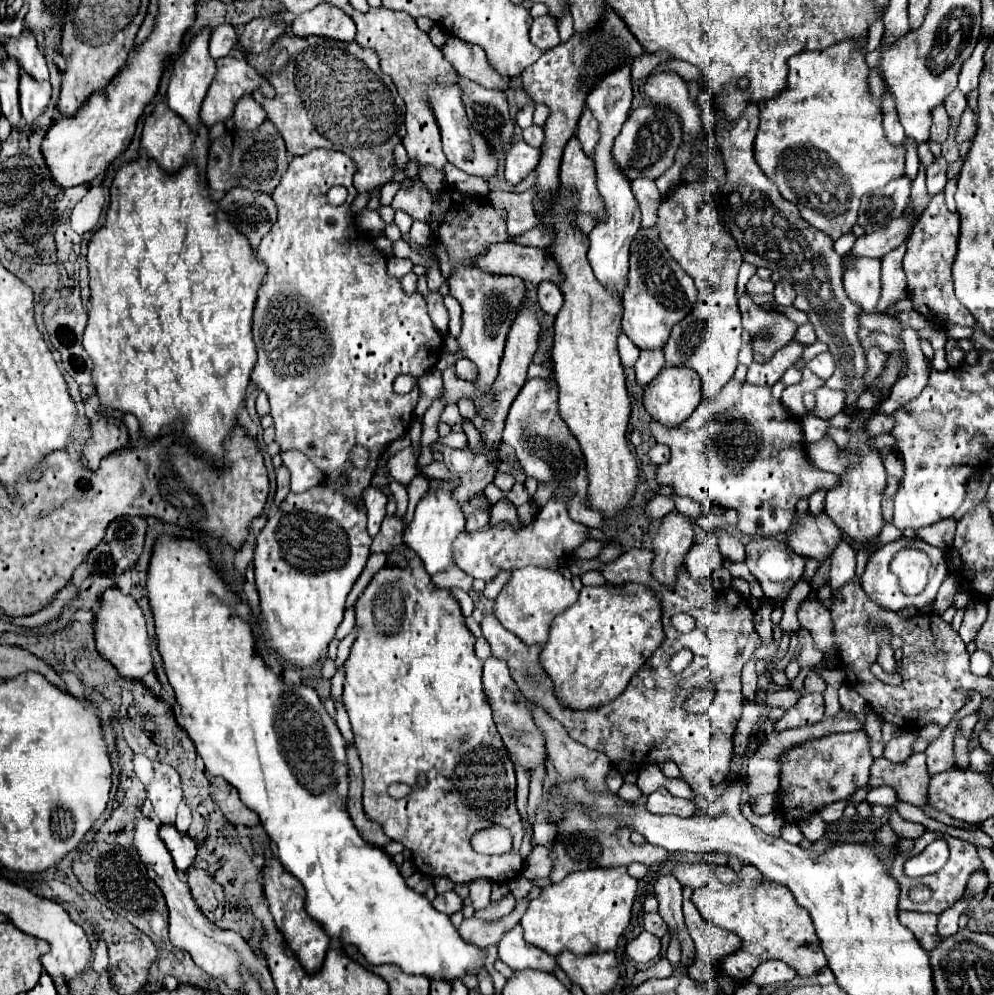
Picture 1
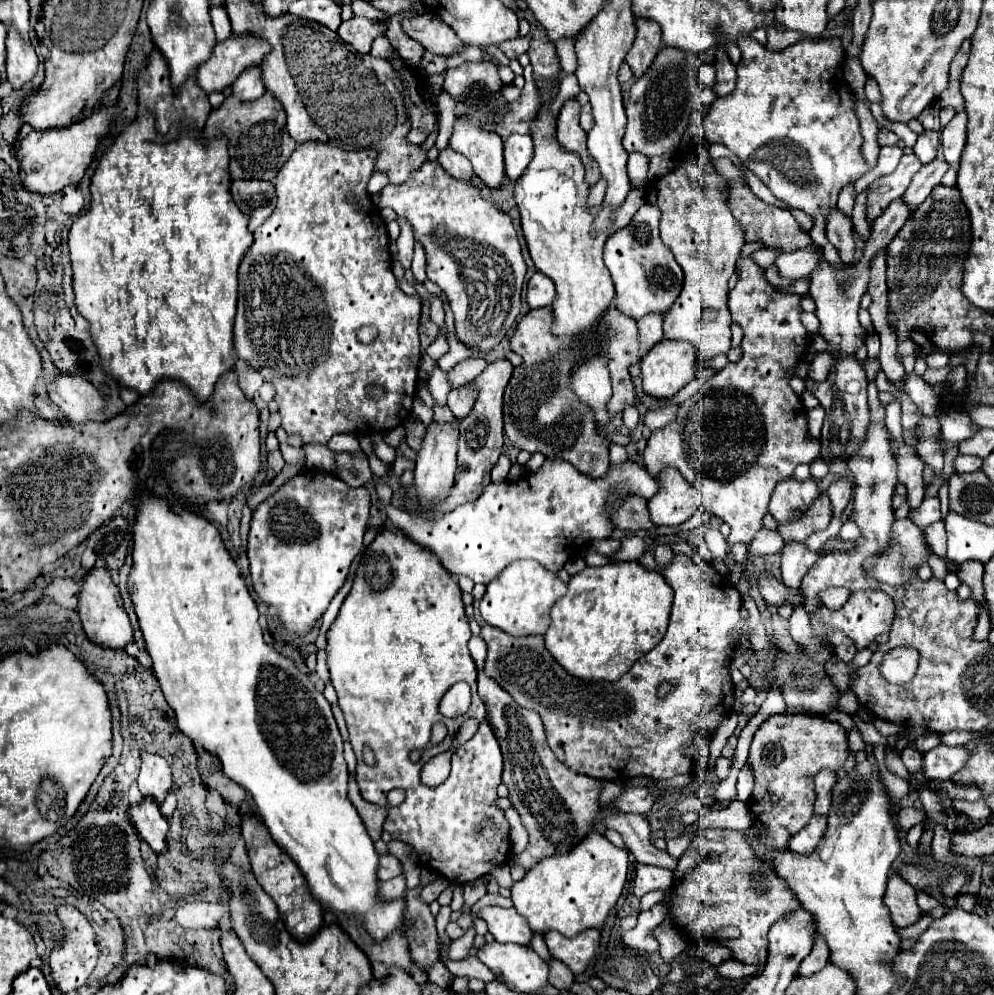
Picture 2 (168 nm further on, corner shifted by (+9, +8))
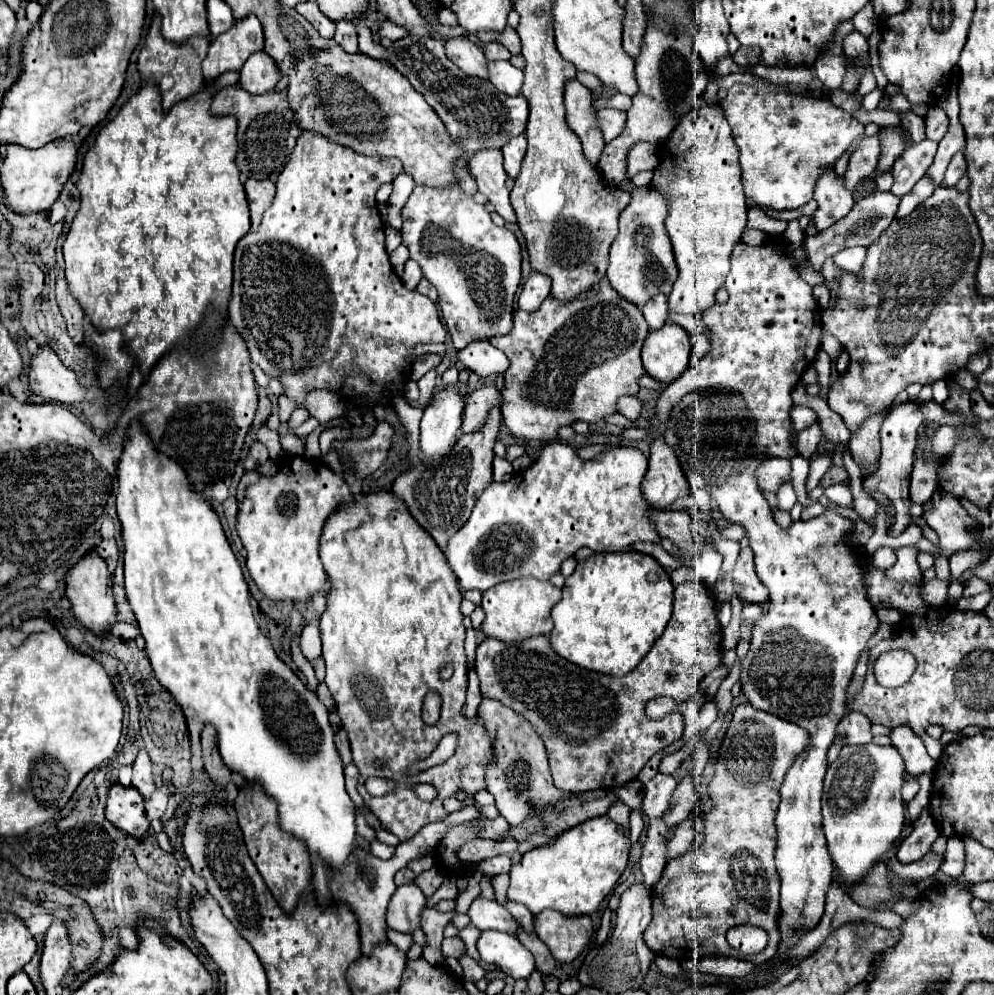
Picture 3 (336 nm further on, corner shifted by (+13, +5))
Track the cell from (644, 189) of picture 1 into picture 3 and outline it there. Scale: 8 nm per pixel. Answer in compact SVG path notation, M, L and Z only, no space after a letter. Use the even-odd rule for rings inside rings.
M641 143L641 145L633 145L633 149L629 151L629 157L627 157L627 177L633 179L639 171L645 171L645 169L655 169L659 165L659 151L655 145L647 145L647 143Z

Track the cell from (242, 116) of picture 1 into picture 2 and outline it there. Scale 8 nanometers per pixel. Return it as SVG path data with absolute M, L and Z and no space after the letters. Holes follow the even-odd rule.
M255 66L255 68L243 70L241 76L237 78L237 82L233 84L233 94L239 96L245 102L263 96L265 94L265 86L261 82L261 68Z

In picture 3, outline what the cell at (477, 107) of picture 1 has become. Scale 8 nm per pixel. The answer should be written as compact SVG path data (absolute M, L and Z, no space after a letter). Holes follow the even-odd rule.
M449 39L445 43L445 51L447 57L465 73L471 77L479 77L483 81L489 79L489 69L487 69L487 59L483 55L483 51L473 45L469 39Z

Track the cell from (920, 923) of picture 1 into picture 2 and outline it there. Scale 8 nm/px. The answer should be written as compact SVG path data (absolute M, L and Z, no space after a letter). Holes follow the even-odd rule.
M895 872L889 874L889 886L885 890L883 902L889 908L891 922L897 928L905 928L919 920L921 910L915 902L915 896L917 896L917 890L913 890L913 886L907 886L907 882L901 880L899 874Z

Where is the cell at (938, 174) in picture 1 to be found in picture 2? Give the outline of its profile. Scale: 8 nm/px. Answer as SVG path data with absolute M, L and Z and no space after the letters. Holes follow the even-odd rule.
M925 130L923 134L919 134L915 146L913 146L913 152L921 158L923 164L931 162L937 154L939 154L939 132L933 132L933 130Z

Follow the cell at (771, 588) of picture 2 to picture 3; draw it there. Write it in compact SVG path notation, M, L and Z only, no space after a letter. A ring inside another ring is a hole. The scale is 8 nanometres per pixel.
M749 547L741 549L741 553L739 553L739 561L733 571L733 585L735 585L735 593L743 601L751 601L751 603L759 603L759 605L769 601L769 589L759 581L757 573L755 573L753 553Z

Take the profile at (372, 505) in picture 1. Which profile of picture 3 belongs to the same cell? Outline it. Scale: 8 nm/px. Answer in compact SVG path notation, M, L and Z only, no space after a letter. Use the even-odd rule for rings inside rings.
M293 433L281 435L281 445L287 455L303 455L303 451L305 451L305 441Z

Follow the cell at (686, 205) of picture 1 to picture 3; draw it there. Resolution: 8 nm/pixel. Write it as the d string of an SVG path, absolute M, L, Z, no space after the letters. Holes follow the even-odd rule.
M701 105L681 119L667 147L689 147L681 155L667 157L655 167L653 189L667 199L665 229L669 233L679 279L669 295L669 311L679 315L701 315L715 303L715 293L725 285L729 257L741 241L747 223L745 193L741 189L739 151L729 133L729 123L717 105Z

